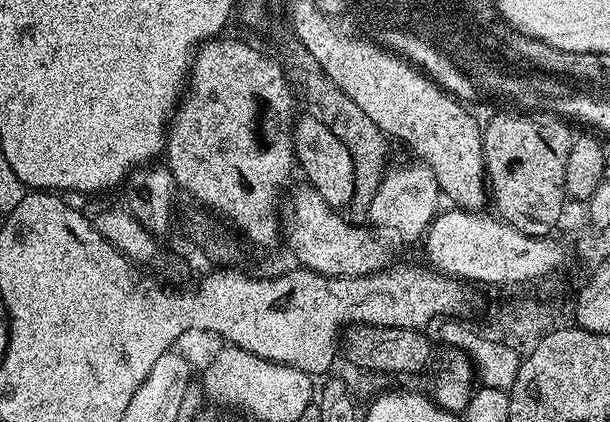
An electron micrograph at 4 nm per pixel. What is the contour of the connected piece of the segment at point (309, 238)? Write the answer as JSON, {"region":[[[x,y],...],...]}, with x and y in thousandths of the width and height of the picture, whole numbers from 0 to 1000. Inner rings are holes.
{"region":[[[493,438],[484,453],[474,481],[474,585],[492,630],[554,661],[613,652],[639,630],[638,595],[630,571],[616,566],[603,536],[580,533],[554,493],[536,486],[515,443]]]}

